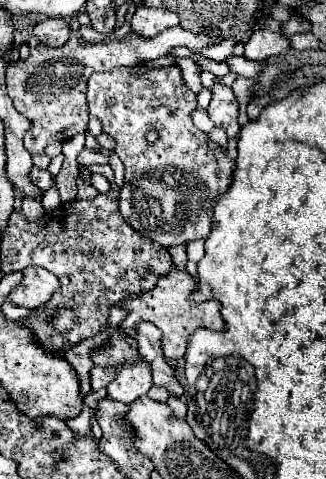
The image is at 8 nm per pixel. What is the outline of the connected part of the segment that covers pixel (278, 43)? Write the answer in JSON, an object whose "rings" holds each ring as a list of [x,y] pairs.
{"rings":[[[253,31],[249,41],[245,43],[245,59],[253,61],[265,61],[271,55],[281,55],[289,49],[289,41],[283,33],[271,33],[271,31]]]}

